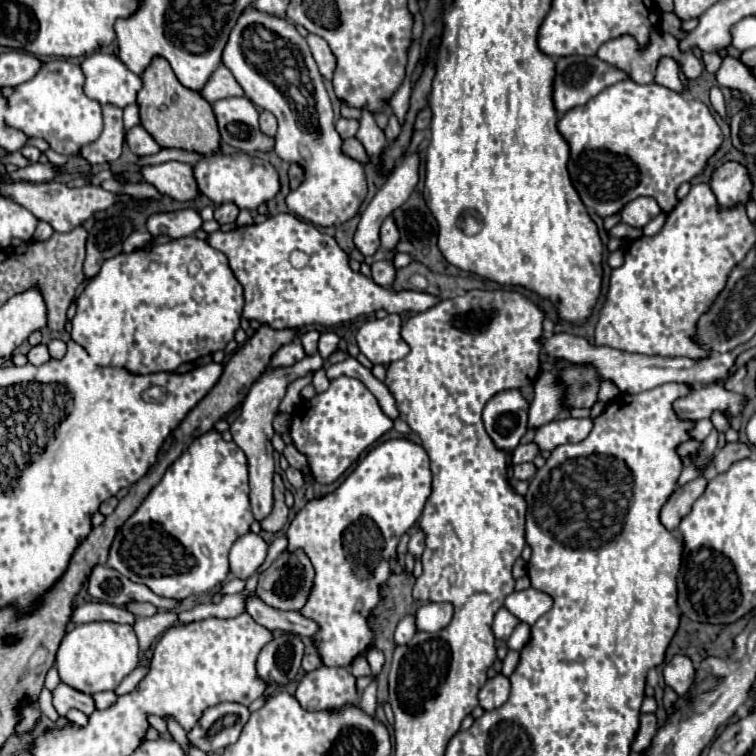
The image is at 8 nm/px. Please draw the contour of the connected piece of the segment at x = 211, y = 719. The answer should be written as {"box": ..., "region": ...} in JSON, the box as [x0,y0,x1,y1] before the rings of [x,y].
{"box":[188,702,250,752],"region":[[[222,702],[218,706],[212,706],[202,714],[198,726],[188,734],[190,742],[204,752],[218,752],[238,740],[248,718],[250,710],[244,704]]]}

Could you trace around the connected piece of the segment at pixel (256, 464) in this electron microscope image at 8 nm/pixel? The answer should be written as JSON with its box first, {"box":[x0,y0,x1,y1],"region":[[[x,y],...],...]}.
{"box":[230,352,324,522],"region":[[[318,352],[304,356],[300,362],[288,368],[268,368],[262,372],[262,376],[252,384],[244,404],[242,404],[242,414],[230,424],[230,432],[234,442],[244,450],[250,466],[250,504],[252,504],[252,514],[258,522],[262,522],[270,510],[272,510],[272,474],[274,474],[274,448],[270,444],[270,438],[274,436],[272,430],[272,418],[278,414],[278,404],[286,394],[286,388],[290,382],[296,378],[302,378],[310,372],[316,372],[324,366],[324,360]]]}

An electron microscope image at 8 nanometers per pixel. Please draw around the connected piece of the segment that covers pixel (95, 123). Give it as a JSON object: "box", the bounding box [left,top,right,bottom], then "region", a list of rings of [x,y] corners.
{"box":[4,60,102,156],"region":[[[68,60],[44,62],[40,72],[24,84],[18,84],[8,98],[4,122],[26,136],[44,138],[50,148],[64,156],[74,156],[102,132],[102,106],[90,100],[84,90],[84,74],[78,64]]]}

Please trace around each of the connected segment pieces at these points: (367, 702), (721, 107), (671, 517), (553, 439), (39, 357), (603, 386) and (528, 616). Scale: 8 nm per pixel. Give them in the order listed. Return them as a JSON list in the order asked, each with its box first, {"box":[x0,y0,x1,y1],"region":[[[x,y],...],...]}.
[{"box":[360,678,378,714],"region":[[[374,678],[374,680],[368,684],[368,688],[364,690],[362,700],[360,700],[362,710],[366,710],[368,714],[374,714],[374,708],[376,708],[376,686],[378,686],[378,680]]]},{"box":[710,86,726,119],"region":[[[714,86],[710,90],[710,102],[712,108],[720,115],[723,119],[726,119],[726,107],[724,103],[724,96],[719,86]]]},{"box":[660,476,708,530],"region":[[[698,476],[696,480],[678,486],[676,492],[668,498],[668,502],[664,504],[662,512],[660,512],[660,520],[668,530],[676,530],[680,520],[690,512],[692,504],[702,496],[702,492],[706,490],[708,480],[704,476]]]},{"box":[534,418,592,450],"region":[[[564,418],[564,420],[552,420],[538,428],[534,442],[538,442],[540,450],[554,450],[554,446],[566,444],[566,442],[582,442],[592,430],[590,418]]]},{"box":[28,344,50,366],"region":[[[38,344],[38,346],[30,348],[30,352],[28,352],[28,362],[30,362],[30,364],[34,364],[34,366],[40,366],[40,364],[44,364],[44,362],[48,362],[48,360],[50,360],[48,346],[44,346],[44,344]]]},{"box":[598,378,620,404],"region":[[[600,378],[600,390],[598,390],[598,402],[602,402],[602,404],[606,404],[606,402],[610,402],[612,398],[616,398],[620,394],[620,390],[618,390],[618,386],[612,382],[612,380],[608,380],[608,378]]]},{"box":[504,588,554,624],"region":[[[536,588],[512,592],[504,600],[504,606],[526,624],[534,624],[542,614],[546,614],[552,608],[552,604],[554,604],[552,596],[548,596],[546,592],[540,592]]]}]

